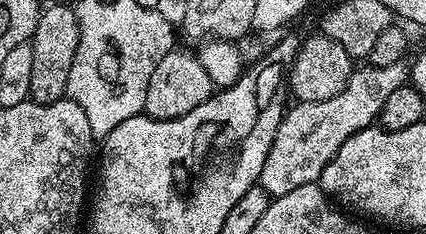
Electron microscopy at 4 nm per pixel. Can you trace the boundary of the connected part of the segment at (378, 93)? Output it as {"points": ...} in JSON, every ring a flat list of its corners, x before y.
{"points":[[364,64,364,69,356,68,352,72,349,83,333,99,325,99,321,103,292,104,284,112,281,127,277,127,277,135,273,139,273,147,269,147,269,155,265,159,265,167,261,167,257,185,266,191,268,198,289,195,289,191,297,187,316,184,319,176,327,169,327,164,339,153,343,144,350,142,356,135,372,128,376,124,381,106,385,98,397,87,408,84,409,69,406,64,391,66,375,66]]}

